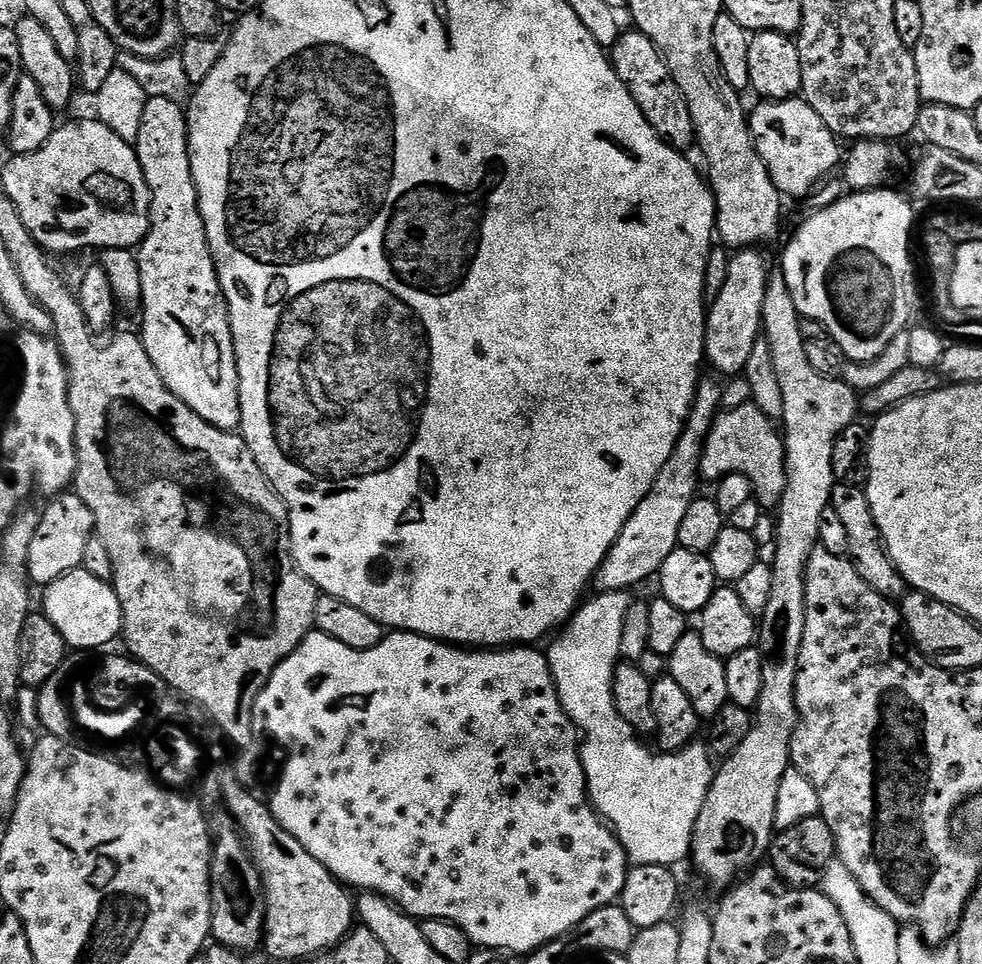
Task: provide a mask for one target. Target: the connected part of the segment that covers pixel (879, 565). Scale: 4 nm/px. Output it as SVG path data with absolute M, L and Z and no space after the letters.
M838 484L832 487L832 503L830 505L834 514L842 521L842 527L846 530L846 542L848 543L847 559L852 561L854 570L878 594L882 594L888 600L899 602L906 595L906 585L900 576L900 571L892 564L888 551L884 548L884 540L880 537L878 526L874 522L874 514L870 514L870 502L867 491L863 487L854 484Z

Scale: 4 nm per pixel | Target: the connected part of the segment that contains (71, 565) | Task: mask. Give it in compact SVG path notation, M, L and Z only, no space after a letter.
M65 490L59 496L47 501L48 509L40 512L40 525L34 530L34 542L30 542L30 558L28 559L28 578L33 585L47 586L62 578L67 572L75 572L82 562L82 553L86 551L86 542L95 533L94 514L90 514L90 506L82 502L75 491Z

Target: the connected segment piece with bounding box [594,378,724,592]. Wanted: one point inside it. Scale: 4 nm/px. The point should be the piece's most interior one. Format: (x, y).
(651, 534)

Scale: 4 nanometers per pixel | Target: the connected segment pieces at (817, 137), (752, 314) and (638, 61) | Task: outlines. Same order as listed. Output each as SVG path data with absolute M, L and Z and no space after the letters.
M802 98L760 102L756 109L751 109L750 123L752 125L752 141L756 143L758 154L762 158L762 162L766 166L766 170L770 174L770 178L780 192L781 197L811 197L831 177L828 175L835 168L837 171L838 165L841 163L841 141L826 126L826 122L822 122L822 118L818 118L818 114L814 114L812 107Z
M740 250L729 259L726 270L726 283L714 298L712 304L707 305L706 319L704 322L704 355L707 363L712 363L712 368L724 378L732 378L743 373L746 358L750 358L750 350L754 350L756 341L762 336L762 298L765 297L765 288L770 279L763 256L758 250Z
M638 30L631 31L625 31L612 45L612 67L615 68L618 78L622 78L626 90L630 90L634 102L638 102L638 110L646 114L646 122L654 126L656 133L672 148L688 150L688 147L696 144L696 127L690 118L686 98L668 73L668 63L654 46L654 42L650 42L650 38Z

